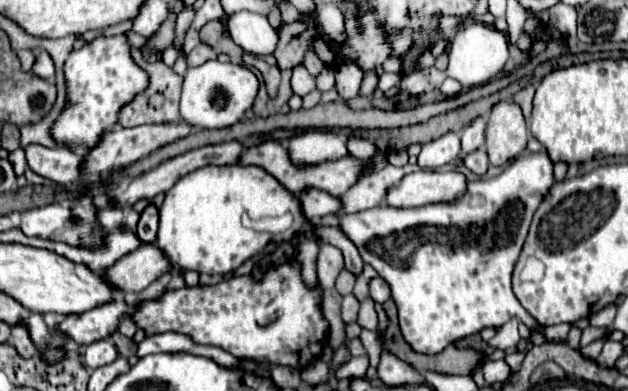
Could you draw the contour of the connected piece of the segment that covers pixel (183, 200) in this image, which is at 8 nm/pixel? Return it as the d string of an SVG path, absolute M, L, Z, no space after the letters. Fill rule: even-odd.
M208 165L184 175L168 193L160 207L160 229L156 237L156 245L164 251L164 255L184 267L194 269L198 273L210 275L226 275L238 269L246 259L256 253L262 253L266 243L272 239L276 243L288 241L298 231L308 235L312 223L302 217L298 199L288 193L272 175L268 175L262 167L242 167L242 165ZM242 213L248 213L252 219L272 217L292 213L294 225L290 231L280 235L260 233L254 229L246 229L242 225Z

